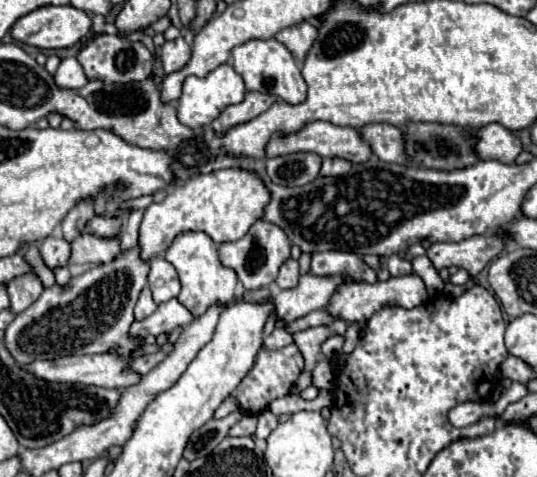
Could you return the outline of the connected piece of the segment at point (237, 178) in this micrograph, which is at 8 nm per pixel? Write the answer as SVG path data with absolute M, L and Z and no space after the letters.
M219 169L207 175L195 173L183 185L175 185L161 203L151 203L145 209L145 217L139 231L141 257L151 259L161 255L183 231L203 231L215 243L237 241L249 227L263 217L265 207L271 201L271 191L257 169Z

